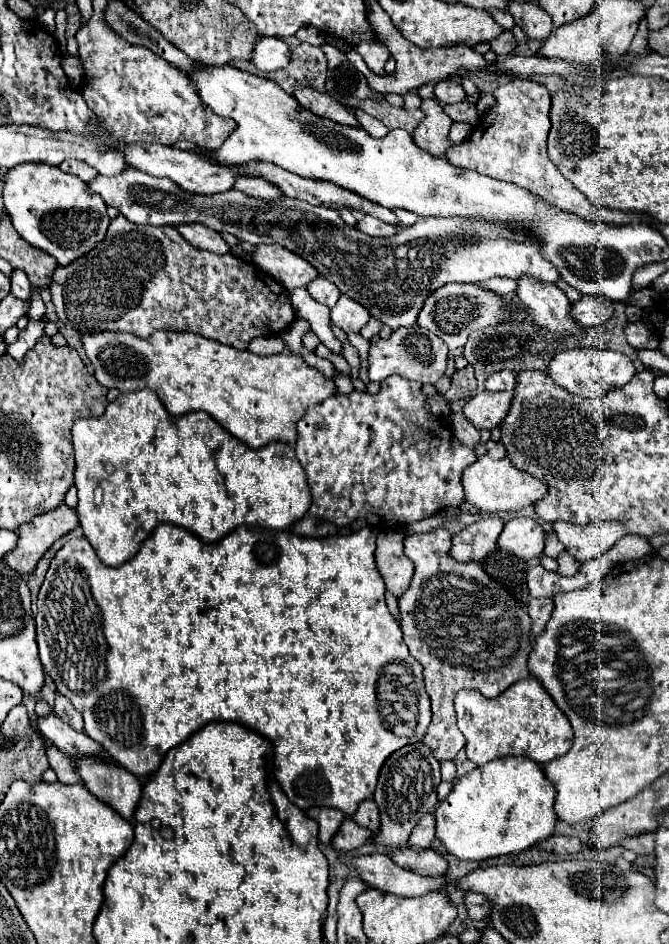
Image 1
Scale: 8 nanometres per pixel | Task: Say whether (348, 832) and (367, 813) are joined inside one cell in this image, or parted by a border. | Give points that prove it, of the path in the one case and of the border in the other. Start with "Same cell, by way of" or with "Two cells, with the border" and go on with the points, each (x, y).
Two cells, with the border (352, 816), (353, 821), (355, 821), (355, 823), (358, 823), (361, 827), (366, 827), (368, 830), (373, 831), (375, 835)

